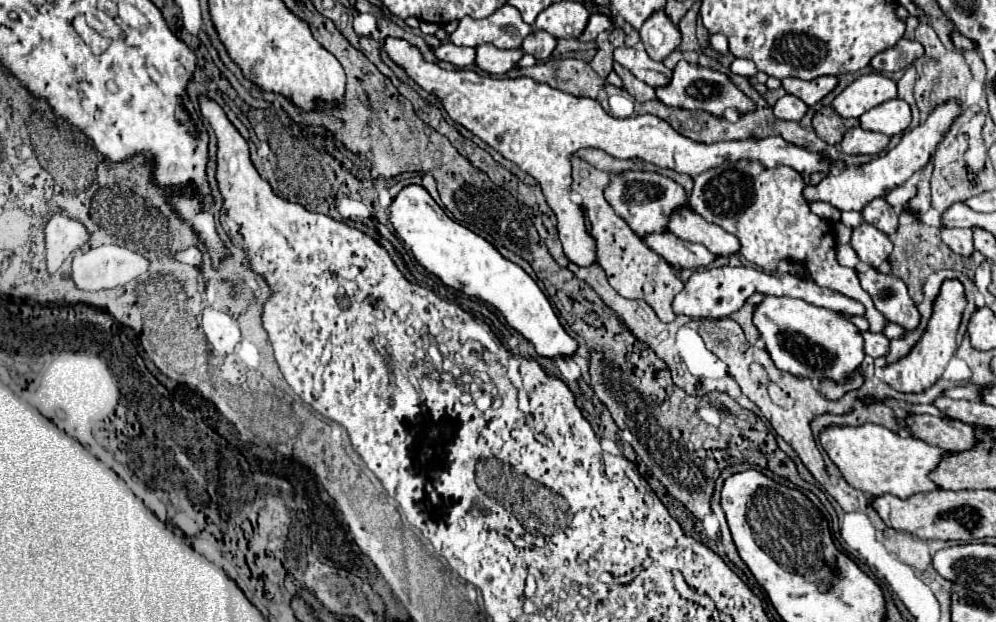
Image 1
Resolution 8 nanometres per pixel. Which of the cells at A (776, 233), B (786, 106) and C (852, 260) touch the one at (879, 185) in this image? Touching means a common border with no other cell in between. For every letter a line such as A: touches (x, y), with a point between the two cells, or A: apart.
A: touches (801, 193)
B: apart
C: apart

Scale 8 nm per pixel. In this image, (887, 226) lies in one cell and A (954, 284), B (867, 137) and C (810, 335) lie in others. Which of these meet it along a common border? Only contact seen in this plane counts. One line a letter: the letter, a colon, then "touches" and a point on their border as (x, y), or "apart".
A: apart
B: apart
C: apart

